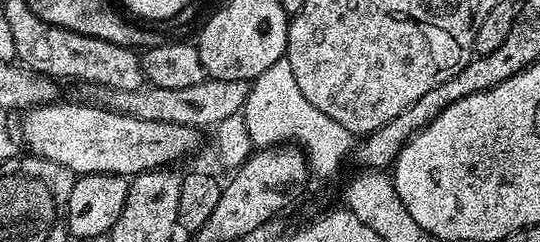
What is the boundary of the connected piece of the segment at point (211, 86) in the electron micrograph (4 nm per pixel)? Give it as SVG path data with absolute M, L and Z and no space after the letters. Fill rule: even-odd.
M212 80L196 82L196 86L184 86L180 90L168 90L165 86L143 86L136 90L112 90L101 88L99 84L89 85L85 89L85 99L89 103L106 108L121 116L140 118L144 122L172 122L199 130L213 129L224 118L239 115L246 105L250 93L250 84L245 80Z

